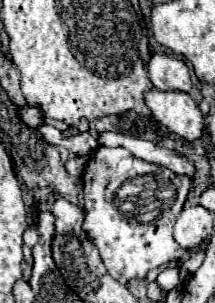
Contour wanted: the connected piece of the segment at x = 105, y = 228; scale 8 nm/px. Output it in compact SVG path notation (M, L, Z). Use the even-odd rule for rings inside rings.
M98 147L88 161L88 169L82 175L82 181L84 181L84 209L86 209L84 231L88 233L88 239L98 247L108 273L118 283L126 285L130 279L142 279L150 269L162 267L168 261L180 259L184 255L184 249L172 237L172 225L178 219L182 205L192 189L190 175L176 175L168 167L142 161L124 147L116 149Z

